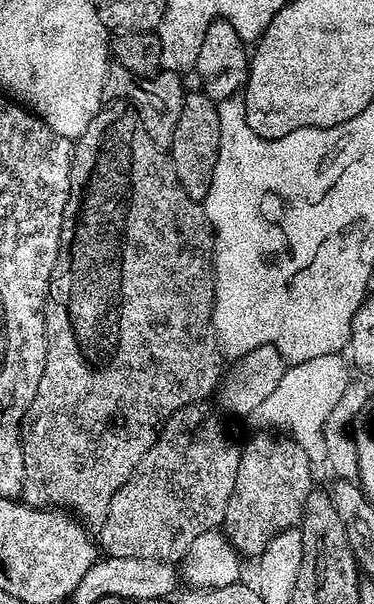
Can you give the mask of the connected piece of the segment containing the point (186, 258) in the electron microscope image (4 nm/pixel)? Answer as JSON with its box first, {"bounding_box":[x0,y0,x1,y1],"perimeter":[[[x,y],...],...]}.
{"bounding_box":[20,109,224,529],"perimeter":[[[103,109],[98,112],[84,129],[84,133],[74,143],[74,160],[70,166],[70,196],[64,209],[62,228],[60,229],[60,241],[58,242],[58,256],[54,266],[54,274],[50,277],[50,291],[46,295],[46,360],[44,361],[44,373],[40,377],[40,385],[36,389],[36,397],[32,405],[26,410],[26,418],[22,420],[22,452],[24,453],[24,485],[20,496],[21,502],[27,503],[29,507],[41,507],[43,509],[65,509],[73,513],[87,528],[101,529],[108,517],[108,505],[112,505],[112,497],[128,481],[130,474],[138,467],[138,463],[152,449],[152,445],[158,439],[158,432],[169,415],[174,411],[187,407],[190,403],[201,403],[209,400],[217,392],[220,380],[224,375],[224,356],[218,350],[218,341],[214,338],[214,244],[212,242],[212,228],[206,221],[206,212],[199,200],[188,197],[176,177],[176,169],[172,165],[169,154],[159,144],[154,142],[150,135],[147,124],[133,110],[109,111]]]}

